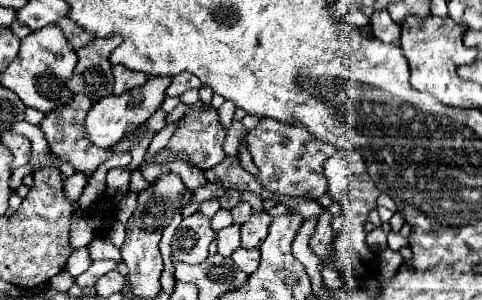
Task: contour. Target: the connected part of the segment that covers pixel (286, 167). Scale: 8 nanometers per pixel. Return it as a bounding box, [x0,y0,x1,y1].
[246,118,335,200]

